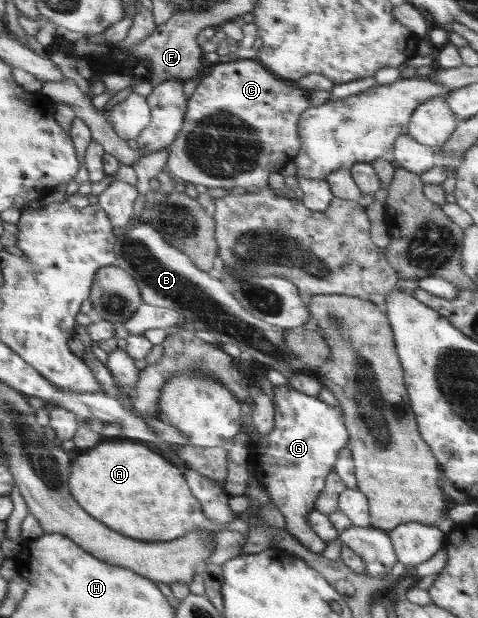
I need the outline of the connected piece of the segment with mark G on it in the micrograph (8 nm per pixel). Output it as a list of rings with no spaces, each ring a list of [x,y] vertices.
[[[290,385],[275,386],[273,391],[274,430],[264,436],[260,435],[255,442],[252,441],[255,478],[265,486],[264,490],[271,502],[285,516],[284,529],[307,549],[321,554],[327,544],[312,530],[307,516],[315,509],[315,502],[325,487],[325,478],[334,470],[333,464],[338,453],[348,444],[349,434],[344,423],[343,410],[341,405],[332,407],[318,399],[318,396],[304,394]]]

